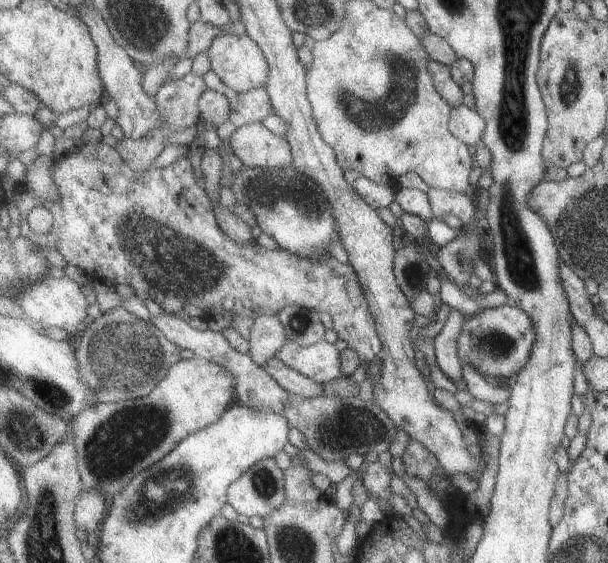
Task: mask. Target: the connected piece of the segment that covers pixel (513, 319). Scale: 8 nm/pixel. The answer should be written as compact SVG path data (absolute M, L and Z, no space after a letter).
M507 303L498 307L481 308L477 314L465 317L456 347L462 364L470 363L493 381L521 373L530 360L536 338L537 333L530 315L519 306Z

